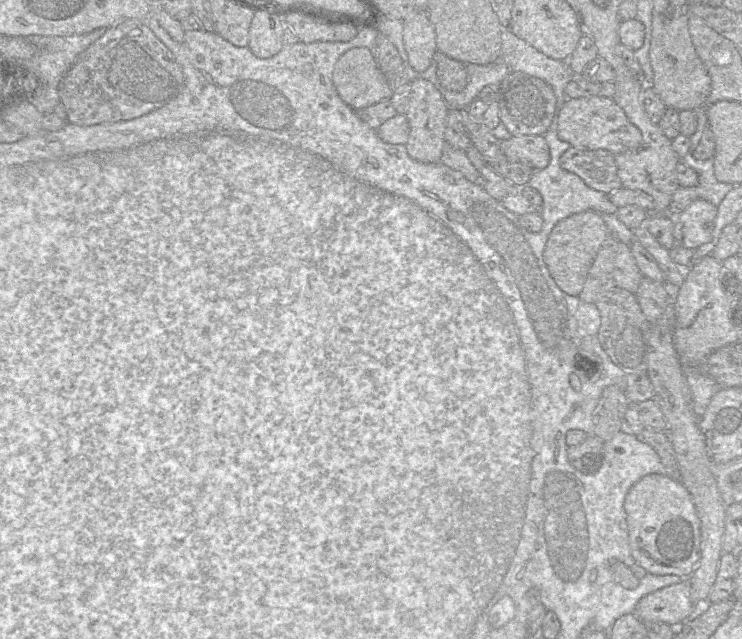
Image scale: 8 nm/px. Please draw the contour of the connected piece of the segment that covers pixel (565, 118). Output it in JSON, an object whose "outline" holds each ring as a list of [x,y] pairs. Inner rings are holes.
{"outline":[[[598,96],[567,99],[559,113],[557,135],[571,147],[582,150],[602,149],[614,155],[636,150],[642,142],[640,130],[629,121],[613,98]]]}

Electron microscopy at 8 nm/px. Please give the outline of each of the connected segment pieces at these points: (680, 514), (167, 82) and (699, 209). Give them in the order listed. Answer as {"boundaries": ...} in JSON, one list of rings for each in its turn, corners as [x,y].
{"boundaries":[[[[654,473],[642,477],[626,494],[624,510],[635,562],[653,575],[689,579],[700,559],[700,520],[678,476]]],[[[145,21],[117,22],[75,60],[61,81],[60,102],[67,111],[67,122],[96,125],[131,120],[146,115],[172,100],[183,88],[184,74],[172,52],[156,37]]],[[[705,199],[694,200],[675,217],[675,247],[696,250],[712,239],[717,207]]]]}

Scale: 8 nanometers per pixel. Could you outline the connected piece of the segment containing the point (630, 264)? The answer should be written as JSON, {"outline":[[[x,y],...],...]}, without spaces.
{"outline":[[[617,242],[617,253],[614,261],[615,287],[635,294],[643,279],[644,276],[631,254],[630,245]]]}

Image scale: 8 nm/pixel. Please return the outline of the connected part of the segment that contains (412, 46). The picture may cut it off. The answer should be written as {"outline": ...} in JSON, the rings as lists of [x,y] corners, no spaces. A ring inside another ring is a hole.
{"outline":[[[425,11],[404,20],[403,43],[411,67],[424,72],[431,65],[437,50],[436,33]]]}

